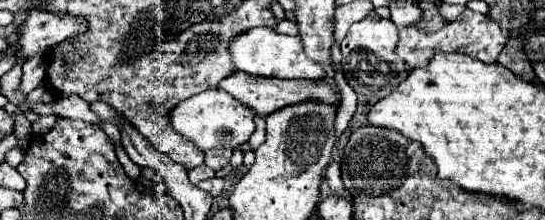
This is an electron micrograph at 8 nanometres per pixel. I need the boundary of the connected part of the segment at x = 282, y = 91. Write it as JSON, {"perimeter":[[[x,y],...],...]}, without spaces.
{"perimeter":[[[233,72],[229,78],[225,78],[219,86],[219,90],[229,92],[233,98],[241,100],[249,108],[253,108],[259,116],[269,116],[285,106],[301,104],[301,102],[319,102],[319,104],[329,104],[329,106],[339,106],[341,98],[339,94],[323,84],[323,82],[307,82],[307,80],[279,80],[279,78],[251,78],[251,74],[243,72]]]}

